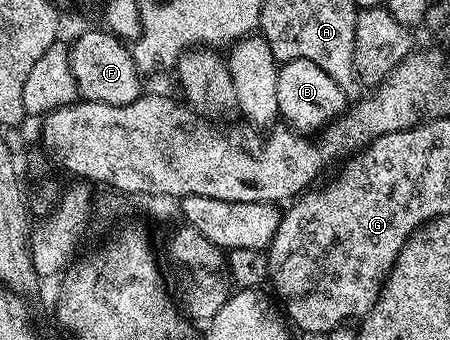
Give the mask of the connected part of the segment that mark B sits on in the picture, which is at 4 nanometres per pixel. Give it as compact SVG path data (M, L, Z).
M291 59L278 68L275 99L280 120L302 135L316 134L336 121L347 108L347 98L339 83L323 67L315 67L311 59Z

